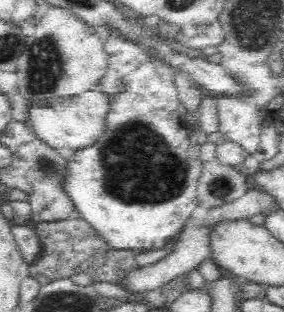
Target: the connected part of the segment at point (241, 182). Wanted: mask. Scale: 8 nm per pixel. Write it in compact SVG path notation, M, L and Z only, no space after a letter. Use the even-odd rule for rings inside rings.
M216 144L199 146L202 173L196 182L196 199L205 210L243 198L248 192L247 175L239 169L219 161Z

